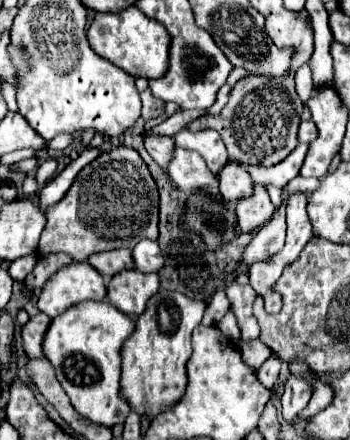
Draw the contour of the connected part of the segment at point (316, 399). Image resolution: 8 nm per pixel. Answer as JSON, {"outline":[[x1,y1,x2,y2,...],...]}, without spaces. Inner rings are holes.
{"outline":[[322,379,312,381,314,390,307,407,300,412,298,418,312,417,324,410,333,399,331,388]]}

